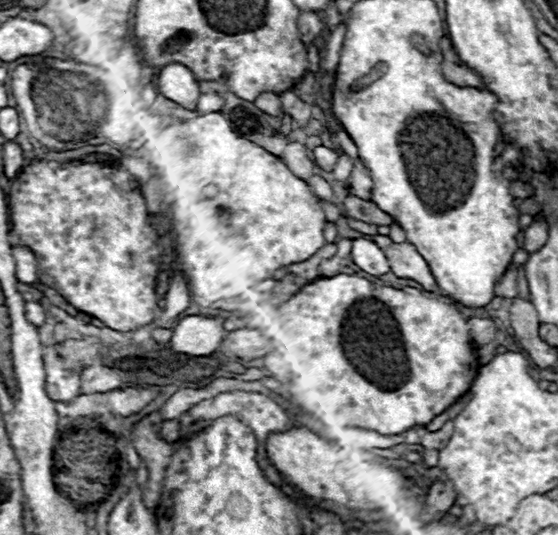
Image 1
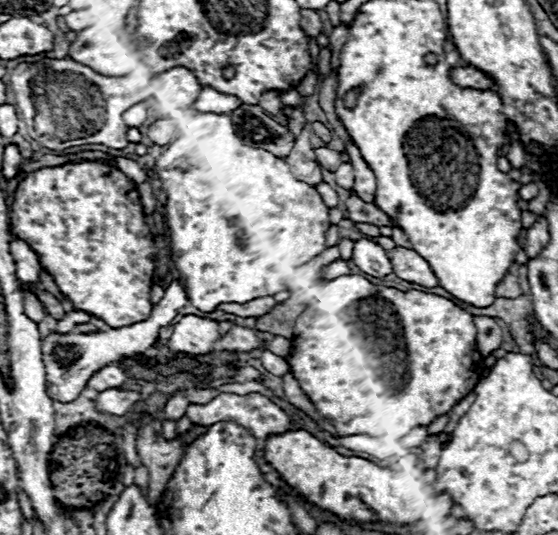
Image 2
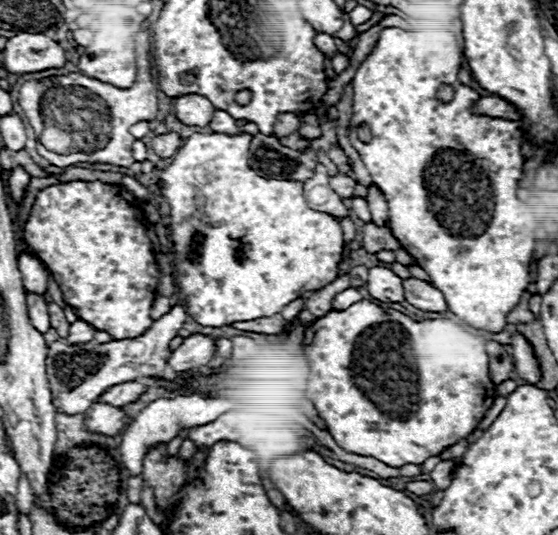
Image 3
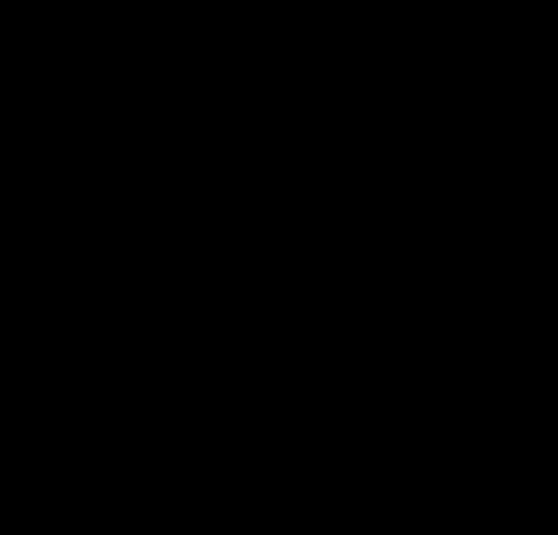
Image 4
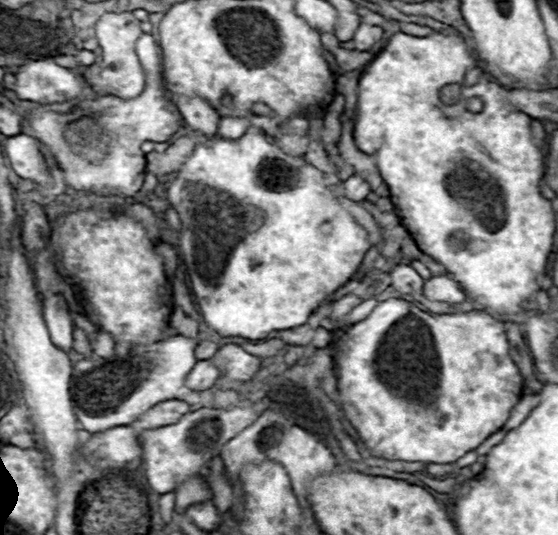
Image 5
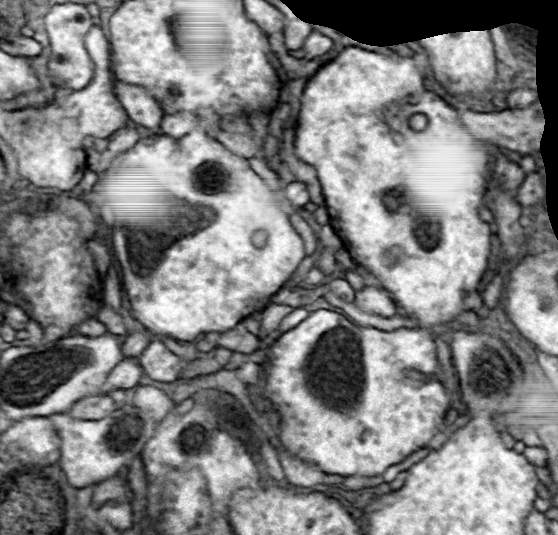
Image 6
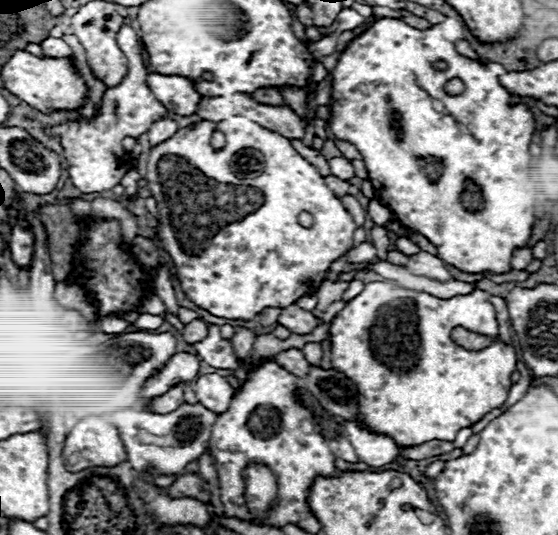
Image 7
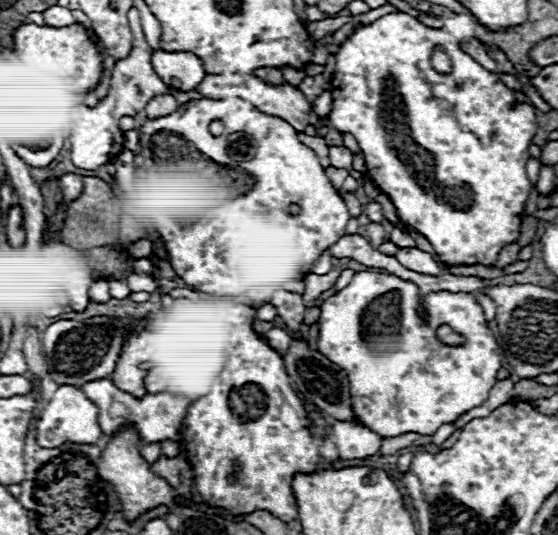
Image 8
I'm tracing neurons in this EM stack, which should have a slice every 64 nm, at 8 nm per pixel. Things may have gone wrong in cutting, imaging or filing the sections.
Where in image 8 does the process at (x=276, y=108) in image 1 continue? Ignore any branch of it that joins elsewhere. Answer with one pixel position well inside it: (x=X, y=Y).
(x=271, y=75)

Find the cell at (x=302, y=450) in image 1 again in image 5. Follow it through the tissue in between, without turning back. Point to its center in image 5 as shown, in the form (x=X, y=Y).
(x=390, y=522)

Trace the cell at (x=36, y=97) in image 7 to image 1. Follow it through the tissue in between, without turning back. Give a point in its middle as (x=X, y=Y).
(x=15, y=38)

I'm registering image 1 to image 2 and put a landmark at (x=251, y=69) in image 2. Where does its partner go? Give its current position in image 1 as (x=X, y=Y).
(x=249, y=67)

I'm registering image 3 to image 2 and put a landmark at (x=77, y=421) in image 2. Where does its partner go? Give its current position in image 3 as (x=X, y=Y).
(x=81, y=434)

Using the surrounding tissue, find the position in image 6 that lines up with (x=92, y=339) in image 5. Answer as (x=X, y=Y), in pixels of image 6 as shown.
(x=20, y=328)

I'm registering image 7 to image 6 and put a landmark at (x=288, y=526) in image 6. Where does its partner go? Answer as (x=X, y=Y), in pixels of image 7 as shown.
(x=362, y=501)

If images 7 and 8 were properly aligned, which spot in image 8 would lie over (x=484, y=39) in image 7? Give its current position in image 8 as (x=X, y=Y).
(x=489, y=38)

